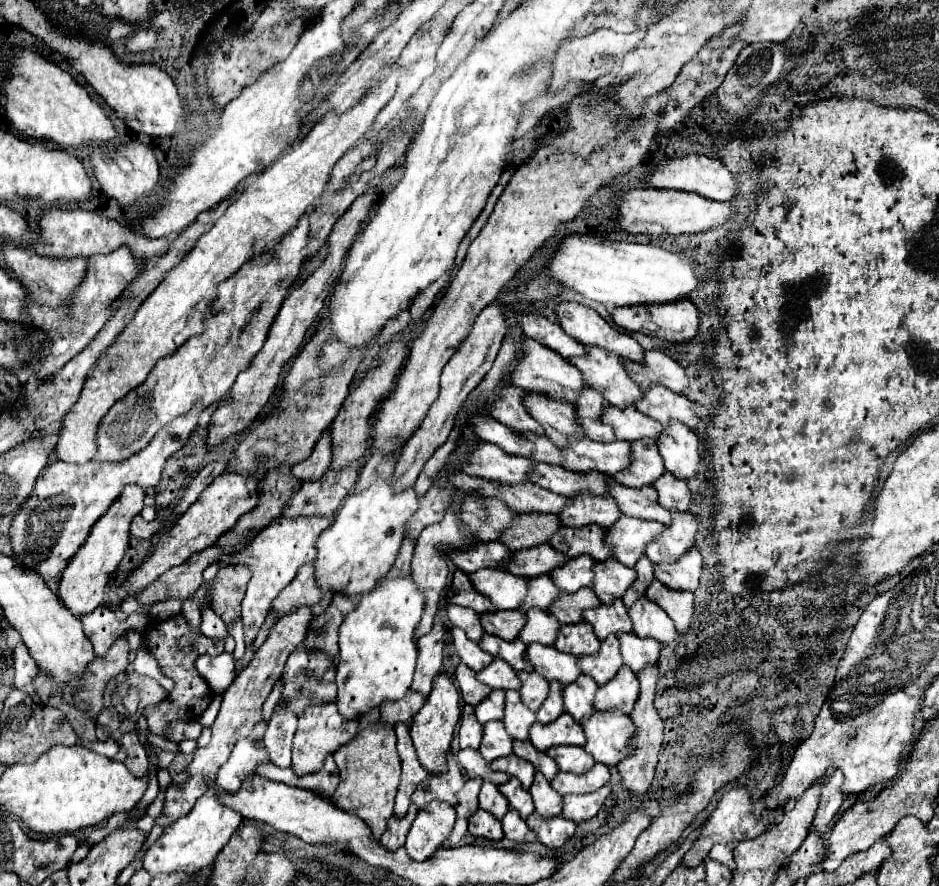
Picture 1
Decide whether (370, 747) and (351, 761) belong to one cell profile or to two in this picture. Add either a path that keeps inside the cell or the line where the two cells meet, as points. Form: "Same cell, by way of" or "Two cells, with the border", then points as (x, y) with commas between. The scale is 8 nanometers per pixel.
Same cell, by way of (359, 752)

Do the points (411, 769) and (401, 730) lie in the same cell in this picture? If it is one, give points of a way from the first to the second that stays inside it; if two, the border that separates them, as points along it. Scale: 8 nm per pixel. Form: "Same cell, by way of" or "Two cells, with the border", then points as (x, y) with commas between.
Same cell, by way of (409, 750)

